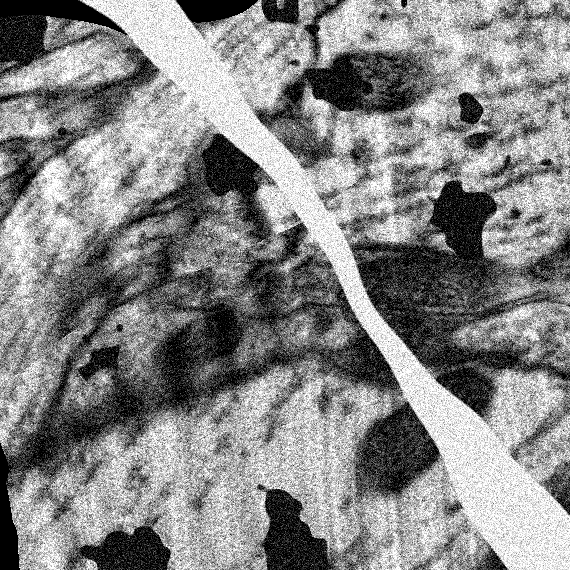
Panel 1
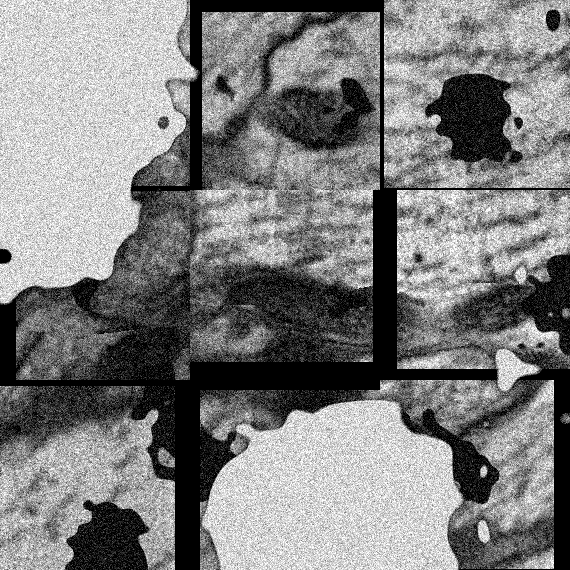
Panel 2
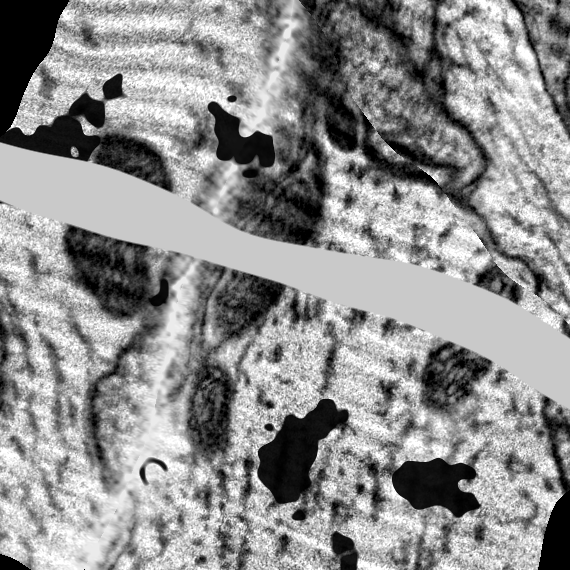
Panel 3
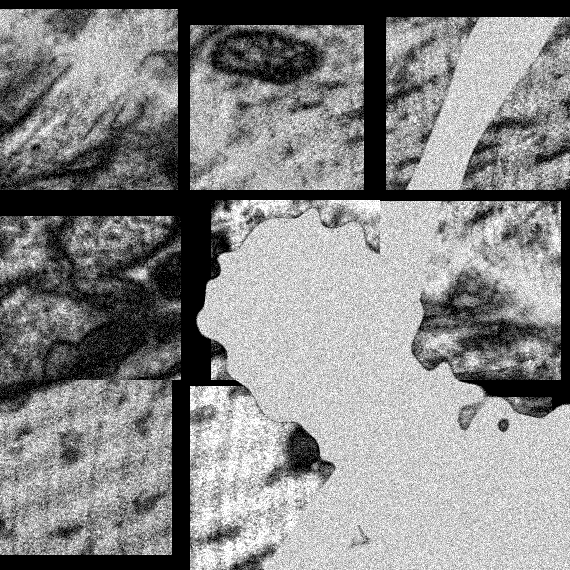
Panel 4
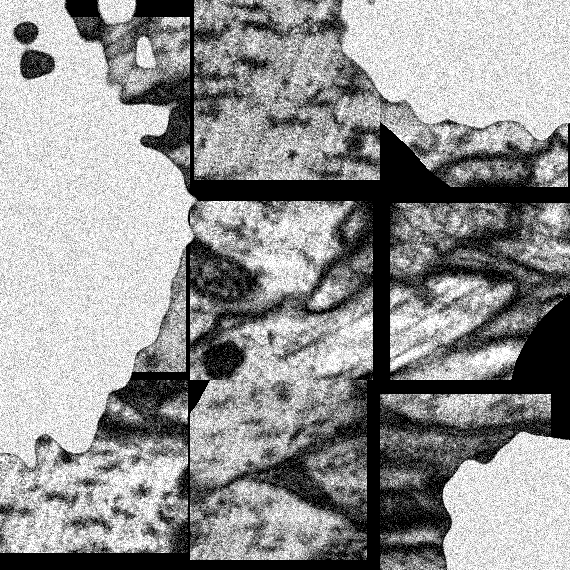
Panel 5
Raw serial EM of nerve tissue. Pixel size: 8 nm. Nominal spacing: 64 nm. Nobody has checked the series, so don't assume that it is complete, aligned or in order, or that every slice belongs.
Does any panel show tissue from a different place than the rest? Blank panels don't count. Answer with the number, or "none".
none

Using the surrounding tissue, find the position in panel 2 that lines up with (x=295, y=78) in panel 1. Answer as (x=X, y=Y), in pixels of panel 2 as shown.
(x=243, y=108)

